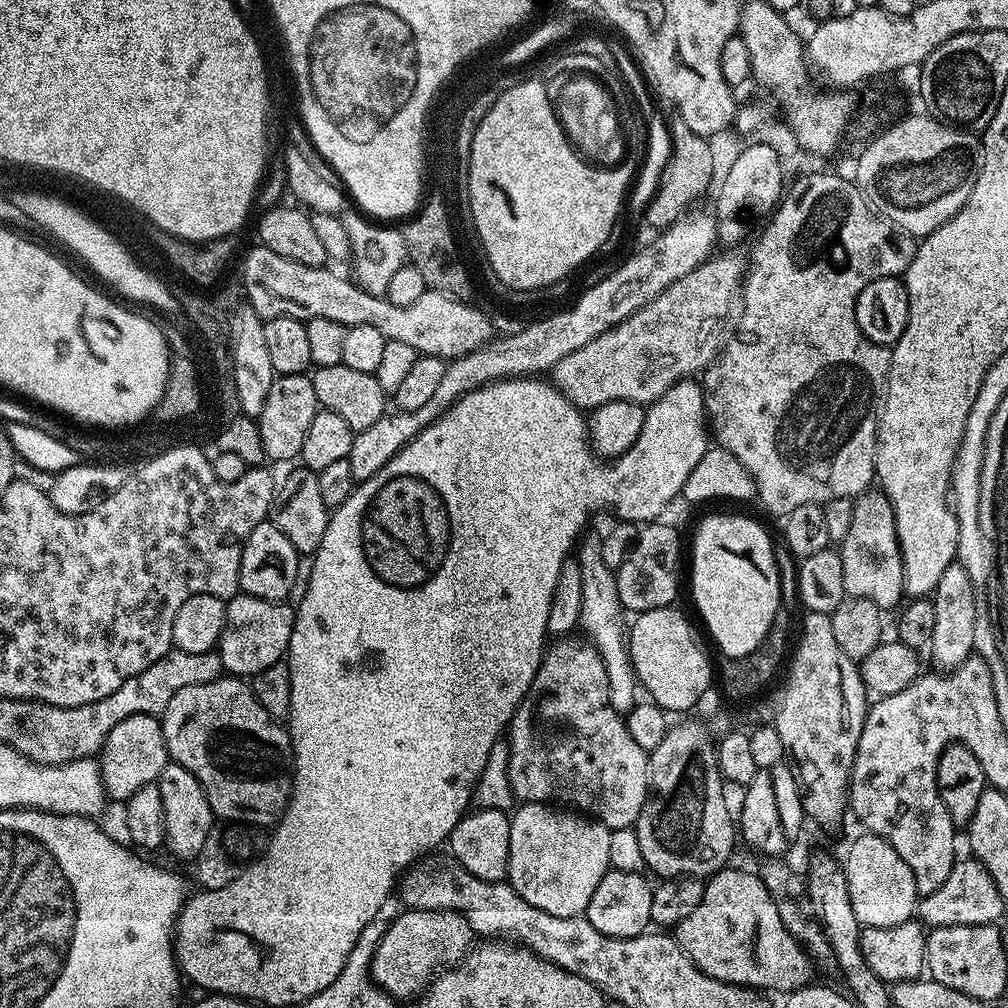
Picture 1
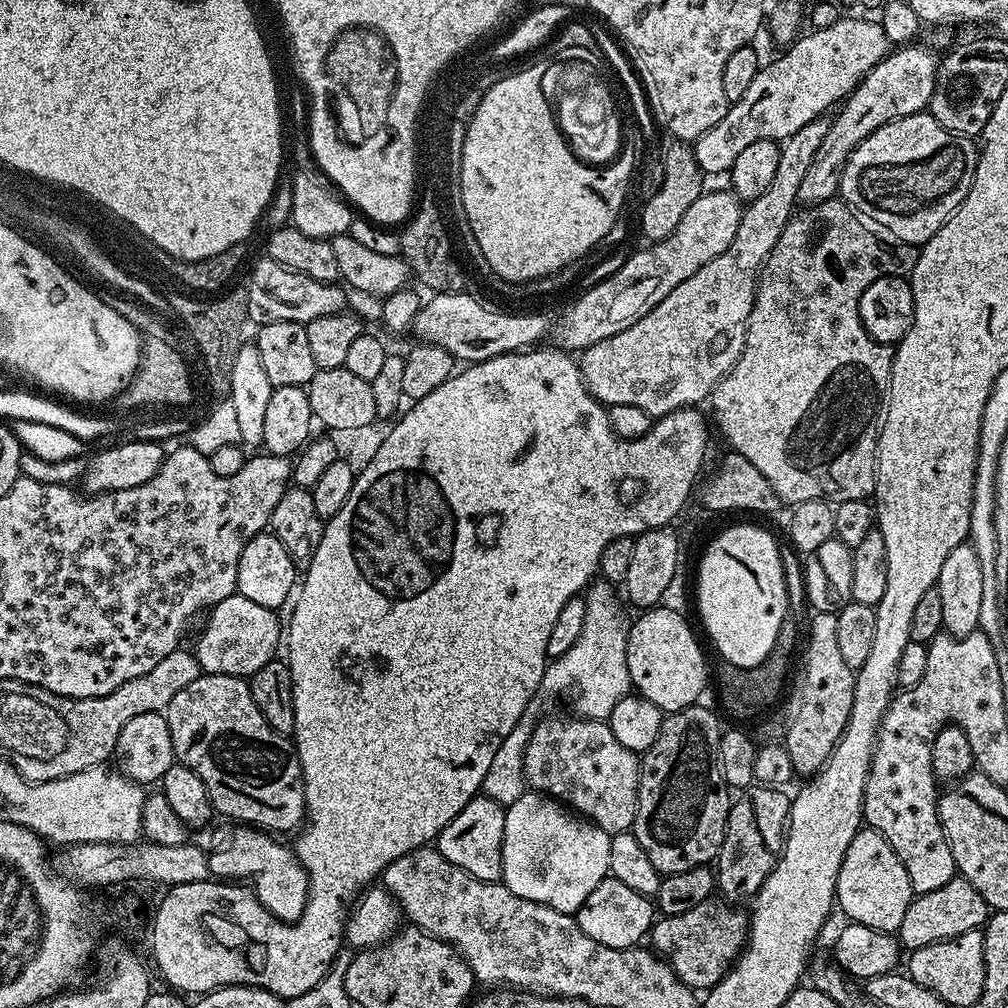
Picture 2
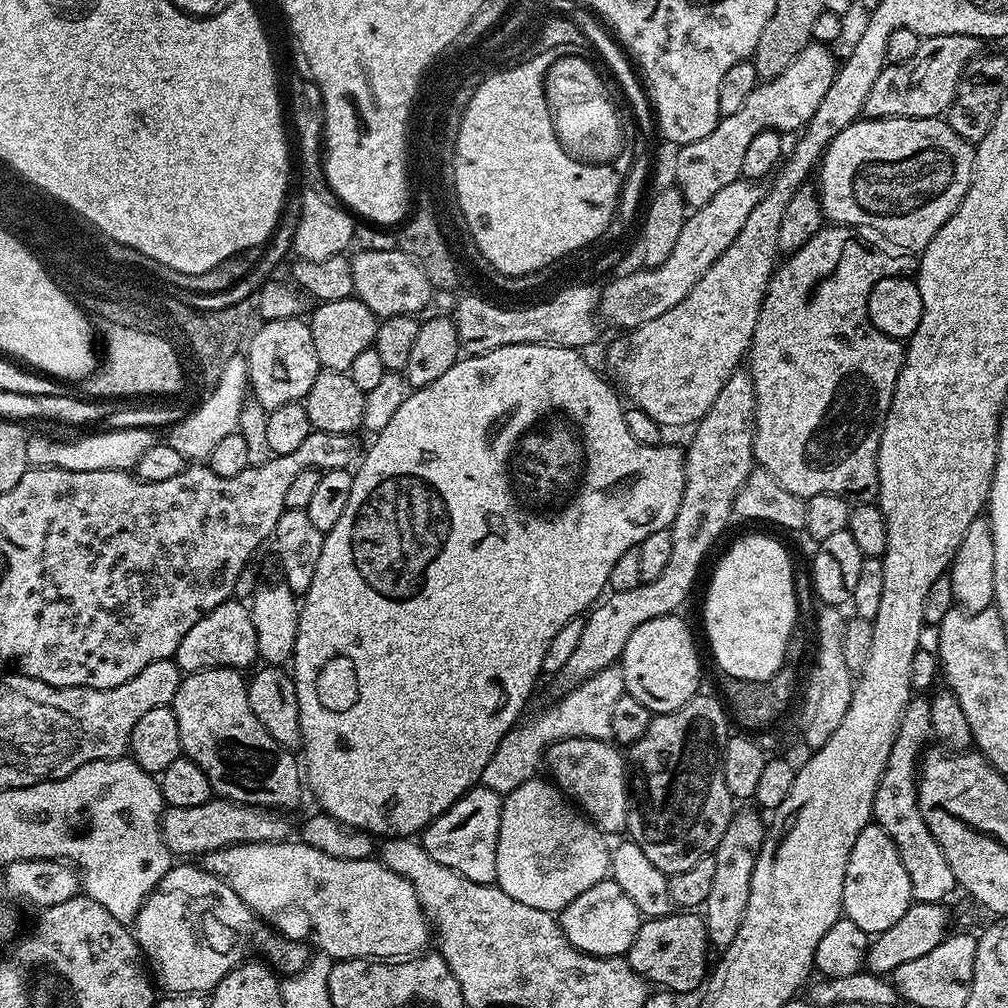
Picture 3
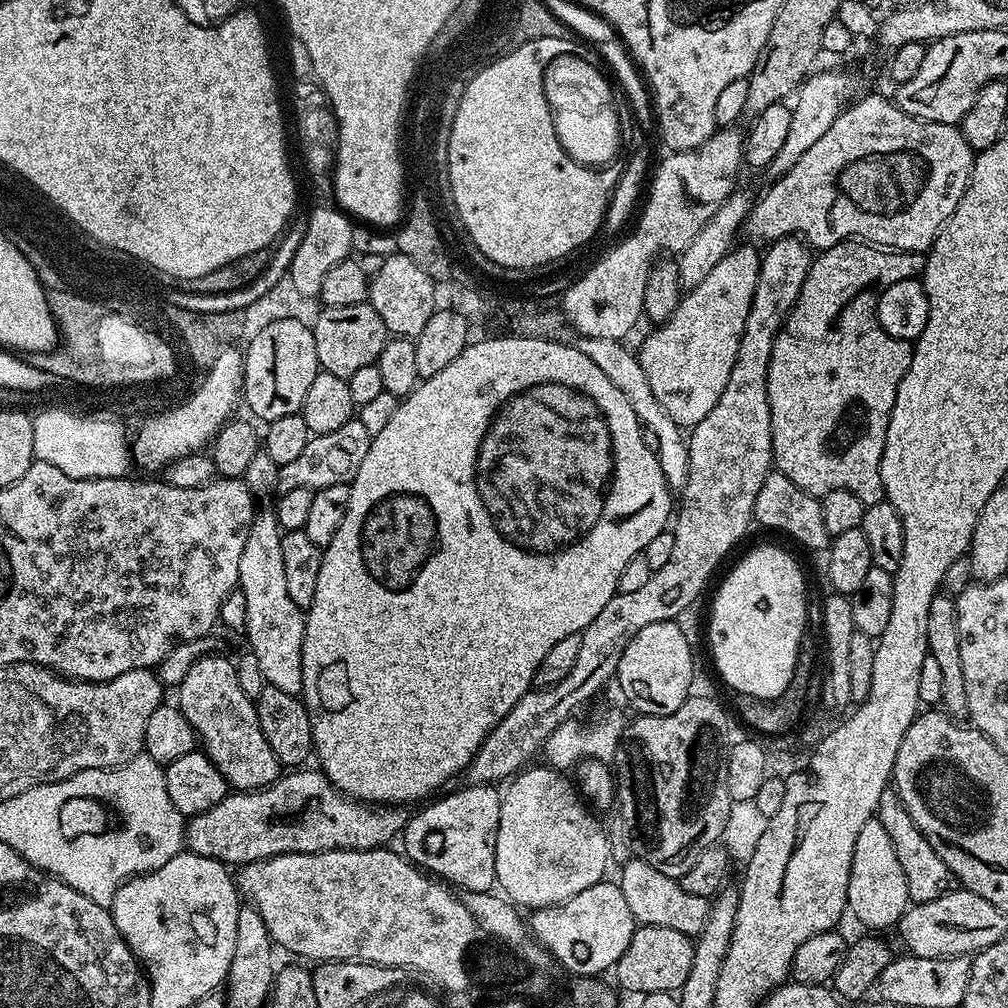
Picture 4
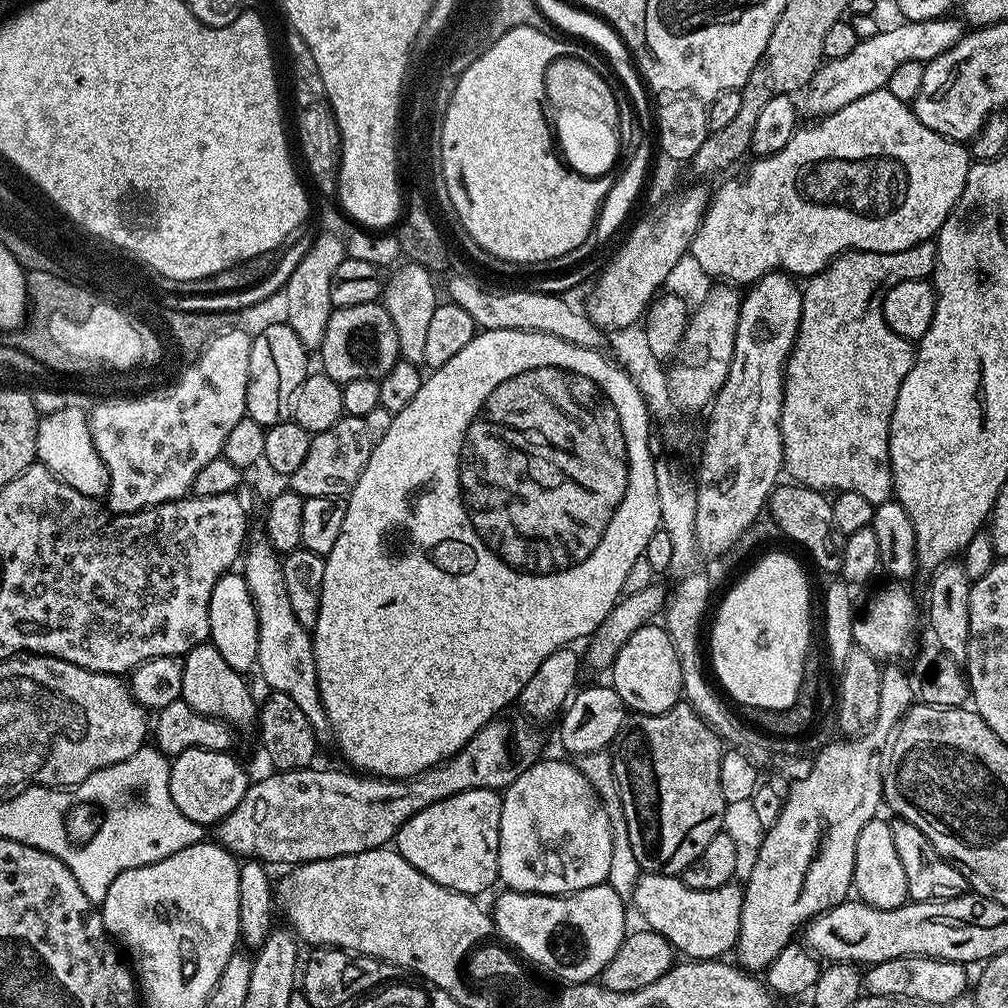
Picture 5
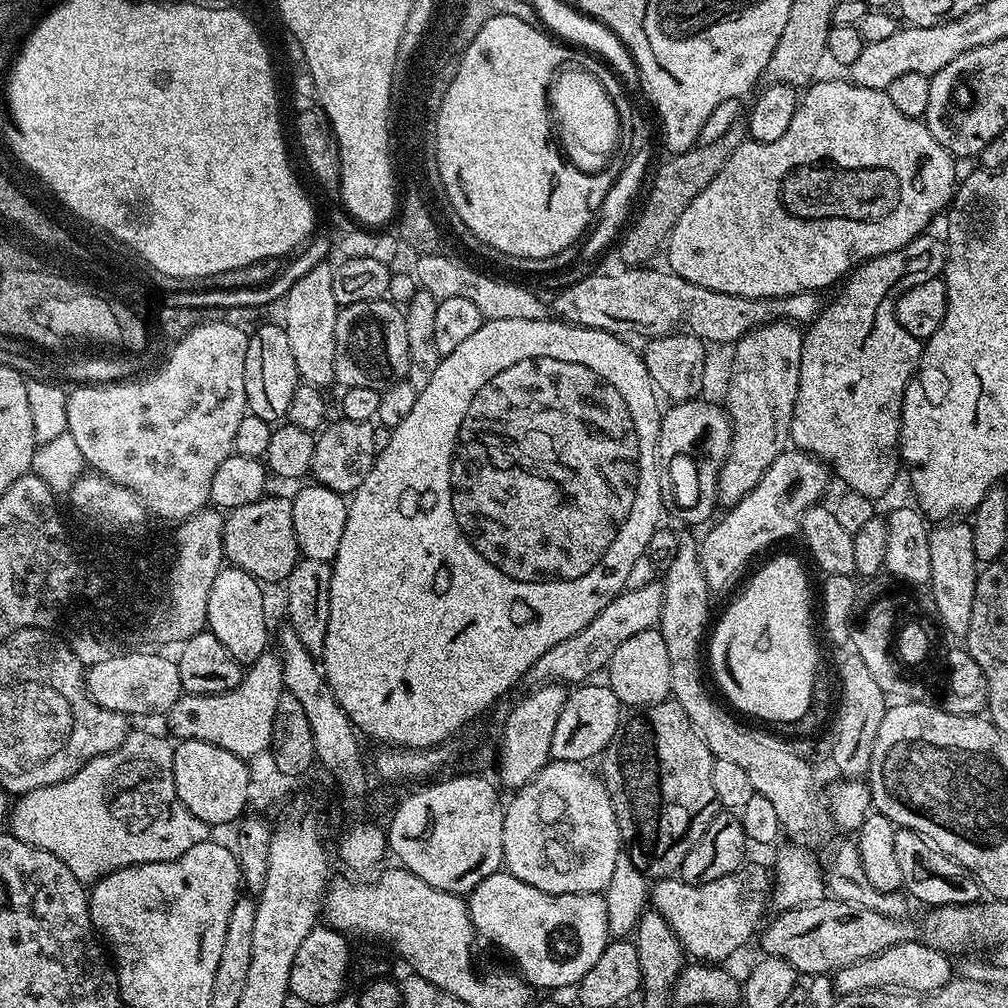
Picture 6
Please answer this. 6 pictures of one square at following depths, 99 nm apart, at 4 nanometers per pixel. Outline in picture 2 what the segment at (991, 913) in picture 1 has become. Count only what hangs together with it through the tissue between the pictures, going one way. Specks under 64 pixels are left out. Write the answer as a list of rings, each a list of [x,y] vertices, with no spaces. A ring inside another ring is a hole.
[[[957,875],[946,886],[938,886],[938,890],[919,893],[910,902],[906,910],[906,918],[902,918],[902,926],[898,930],[898,939],[905,949],[921,948],[939,940],[949,940],[958,934],[966,934],[966,930],[983,929],[988,923],[990,909],[982,894]]]

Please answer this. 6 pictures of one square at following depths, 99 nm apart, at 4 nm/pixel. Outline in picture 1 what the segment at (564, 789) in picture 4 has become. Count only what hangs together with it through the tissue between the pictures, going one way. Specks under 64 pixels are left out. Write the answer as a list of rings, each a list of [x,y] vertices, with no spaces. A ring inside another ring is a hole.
[[[548,802],[521,803],[511,813],[506,880],[538,910],[562,918],[584,916],[590,898],[594,898],[594,890],[598,890],[598,882],[610,871],[609,862],[610,830],[600,821]]]

